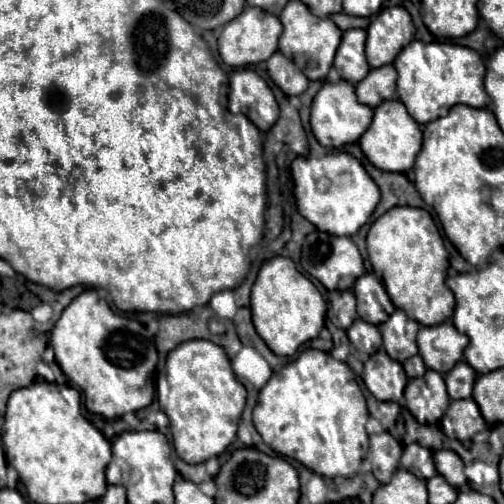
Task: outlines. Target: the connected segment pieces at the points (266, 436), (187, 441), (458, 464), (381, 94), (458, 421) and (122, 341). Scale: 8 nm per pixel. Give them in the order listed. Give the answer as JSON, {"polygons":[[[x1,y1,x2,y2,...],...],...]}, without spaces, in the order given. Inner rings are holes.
{"polygons":[[[305,349,295,361,281,367,271,375,267,385,259,391,257,405,253,409,253,423,263,441,279,455,303,463,307,469,325,477,355,477,361,461,369,451,369,435,365,423,369,419,365,397,355,381,355,373,343,361,337,361,331,353]],[[193,339,193,341,185,341,177,345,167,355,165,371,157,378,157,400,161,410,169,417,175,451,185,463,203,463,209,457,221,455,231,445,231,441,237,435,237,423,245,407,245,397,247,397,247,391,235,379,235,373,231,369,225,349,205,339]],[[449,449,435,451,433,459,435,459,435,467,437,467,439,475,443,475,449,485,453,485,457,489,467,487,467,477,463,473,465,465,463,465,461,457,455,451,449,451]],[[383,65,379,69,371,69,367,77,355,85,355,91,359,101,377,107,381,101,395,97,395,83,397,83,395,67]],[[473,399,451,401,447,415,451,417,451,421,455,425,455,435,459,441,471,439,473,435,487,429,487,423,485,423,483,415,479,413,479,407,475,405]],[[87,289,65,307,49,341,55,351,55,361,67,379,83,391,85,407,91,413,117,419,153,401,153,359,157,359,153,337,149,343,147,329,141,323,115,315,97,291]]]}

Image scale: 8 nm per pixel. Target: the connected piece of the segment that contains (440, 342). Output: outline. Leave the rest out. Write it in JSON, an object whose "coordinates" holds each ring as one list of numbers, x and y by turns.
{"coordinates":[[451,321,433,327,421,327,417,333,419,353,429,369,447,373,463,357,469,337,459,333]]}

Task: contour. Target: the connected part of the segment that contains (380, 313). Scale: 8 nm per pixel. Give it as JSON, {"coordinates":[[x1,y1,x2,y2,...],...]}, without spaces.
{"coordinates":[[367,273,355,281,353,293,357,297,357,315,373,325,387,321,395,311,391,299,380,279]]}

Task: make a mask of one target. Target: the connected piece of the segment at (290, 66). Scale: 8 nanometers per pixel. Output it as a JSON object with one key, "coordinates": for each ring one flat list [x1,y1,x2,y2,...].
{"coordinates":[[279,51,269,57,267,73,285,95,301,95,309,87,309,79,303,77,299,67]]}

